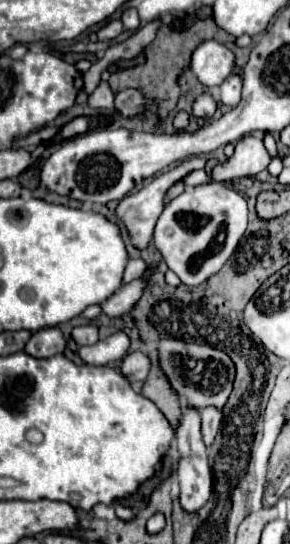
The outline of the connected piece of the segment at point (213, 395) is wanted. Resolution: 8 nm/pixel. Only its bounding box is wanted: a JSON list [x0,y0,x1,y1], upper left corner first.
[158,339,234,411]

